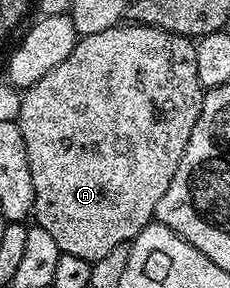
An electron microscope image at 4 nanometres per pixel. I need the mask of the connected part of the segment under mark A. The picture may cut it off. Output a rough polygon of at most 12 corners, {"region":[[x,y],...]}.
{"region":[[81,35],[21,91],[32,218],[133,242],[200,116],[195,43]]}

